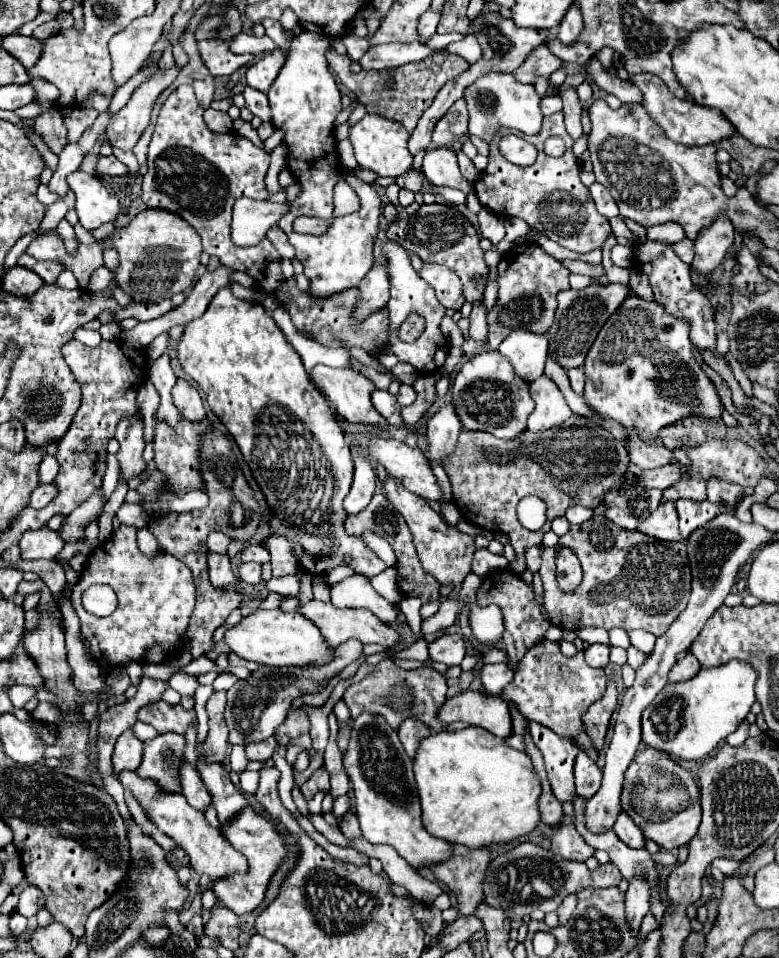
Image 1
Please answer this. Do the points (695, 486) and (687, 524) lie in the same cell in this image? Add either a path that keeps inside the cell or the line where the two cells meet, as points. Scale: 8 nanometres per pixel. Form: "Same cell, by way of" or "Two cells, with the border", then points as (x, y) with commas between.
Two cells, with the border (675, 502), (679, 501), (679, 499), (688, 499), (696, 502), (703, 502), (707, 500)

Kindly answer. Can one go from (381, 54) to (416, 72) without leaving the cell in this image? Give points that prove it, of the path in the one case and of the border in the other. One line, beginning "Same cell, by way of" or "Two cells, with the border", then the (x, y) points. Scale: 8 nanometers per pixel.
Two cells, with the border (363, 70), (380, 71), (385, 69), (396, 69), (401, 67), (401, 65), (417, 62), (426, 59), (430, 56)

